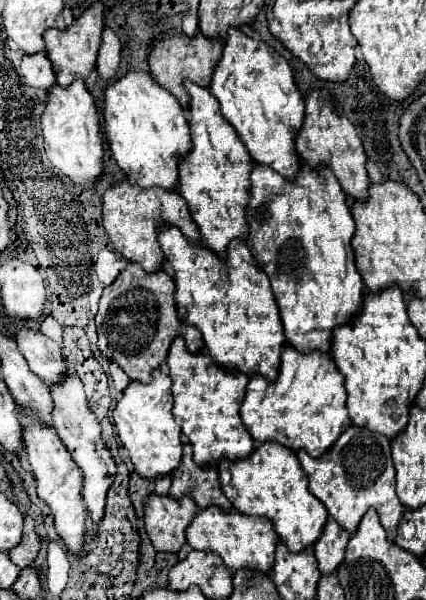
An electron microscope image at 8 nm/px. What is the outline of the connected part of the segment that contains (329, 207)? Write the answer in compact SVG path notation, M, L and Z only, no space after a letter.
M303 164L295 182L281 178L281 174L271 168L255 166L251 172L251 182L251 202L247 206L249 236L245 244L261 270L271 280L271 290L281 310L287 344L301 354L313 350L329 352L333 330L337 326L349 324L349 320L359 314L365 294L363 280L355 268L355 254L351 248L355 224L347 208L345 194L337 178L333 178L329 168L325 166L321 166L319 170L311 170L307 164Z

